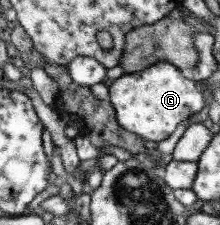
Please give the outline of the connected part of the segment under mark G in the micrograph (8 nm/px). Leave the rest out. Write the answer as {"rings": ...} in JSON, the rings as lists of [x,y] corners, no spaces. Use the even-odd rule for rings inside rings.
{"rings":[[[156,62],[141,72],[117,77],[107,86],[107,100],[114,109],[120,128],[140,136],[143,140],[158,142],[168,138],[174,128],[204,107],[202,93],[193,81],[186,80],[172,64]]]}

